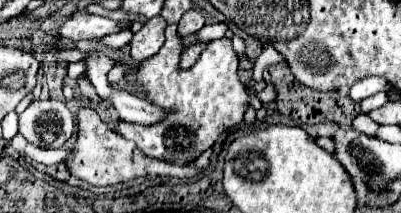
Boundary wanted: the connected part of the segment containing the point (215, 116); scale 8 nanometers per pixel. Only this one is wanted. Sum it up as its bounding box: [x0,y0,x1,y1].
[115,24,249,164]

